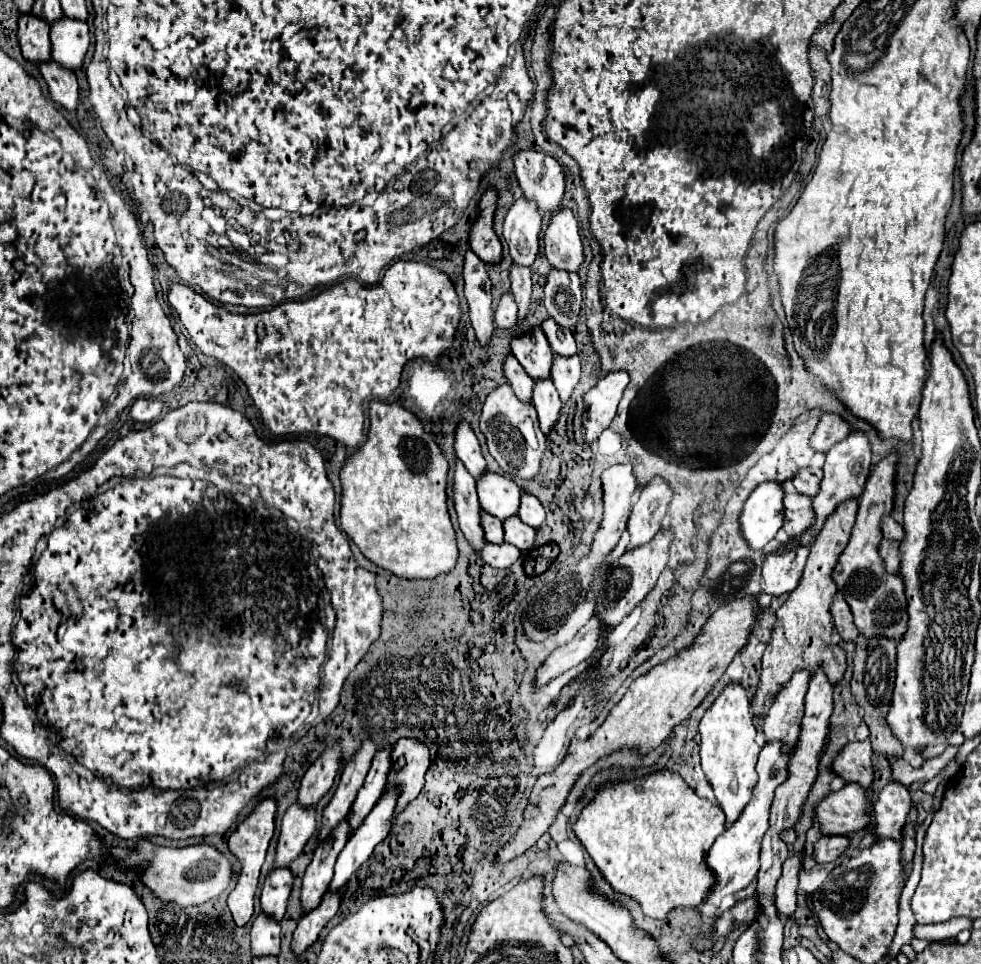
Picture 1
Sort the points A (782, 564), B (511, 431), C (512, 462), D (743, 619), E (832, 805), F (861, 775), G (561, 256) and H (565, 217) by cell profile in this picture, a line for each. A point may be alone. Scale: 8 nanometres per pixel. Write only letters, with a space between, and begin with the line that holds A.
A
B C
D
E
F
G H

